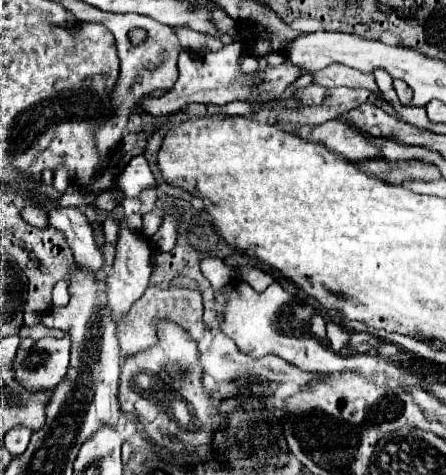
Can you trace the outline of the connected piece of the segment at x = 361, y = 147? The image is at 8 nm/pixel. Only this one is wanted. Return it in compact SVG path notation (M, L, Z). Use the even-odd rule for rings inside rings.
M333 119L319 127L313 127L313 131L309 133L309 141L325 145L327 149L339 153L349 163L359 163L363 159L379 155L379 149L375 145L365 141L359 133L349 129L339 119Z

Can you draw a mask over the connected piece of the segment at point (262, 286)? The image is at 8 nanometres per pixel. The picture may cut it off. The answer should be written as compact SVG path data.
M241 267L241 279L247 281L255 291L265 291L271 283L275 283L275 277L271 273L255 267Z

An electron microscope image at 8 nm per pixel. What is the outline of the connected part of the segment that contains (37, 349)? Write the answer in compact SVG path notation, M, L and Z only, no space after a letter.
M69 335L63 339L41 339L31 349L19 349L11 369L13 377L31 393L53 389L69 367Z

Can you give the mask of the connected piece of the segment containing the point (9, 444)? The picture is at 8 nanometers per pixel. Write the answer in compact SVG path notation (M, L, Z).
M13 427L3 439L5 447L8 451L11 451L13 455L21 455L25 451L25 447L29 445L29 439L31 439L32 431L27 427Z

